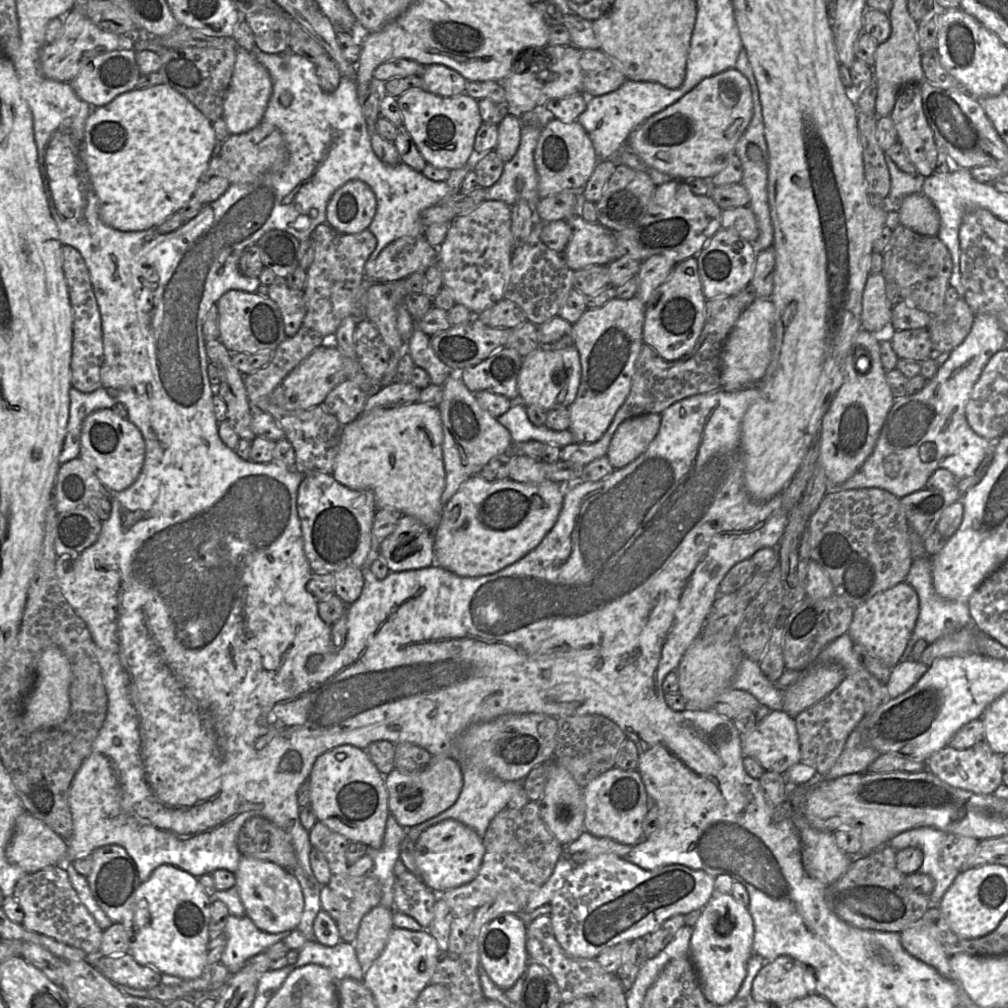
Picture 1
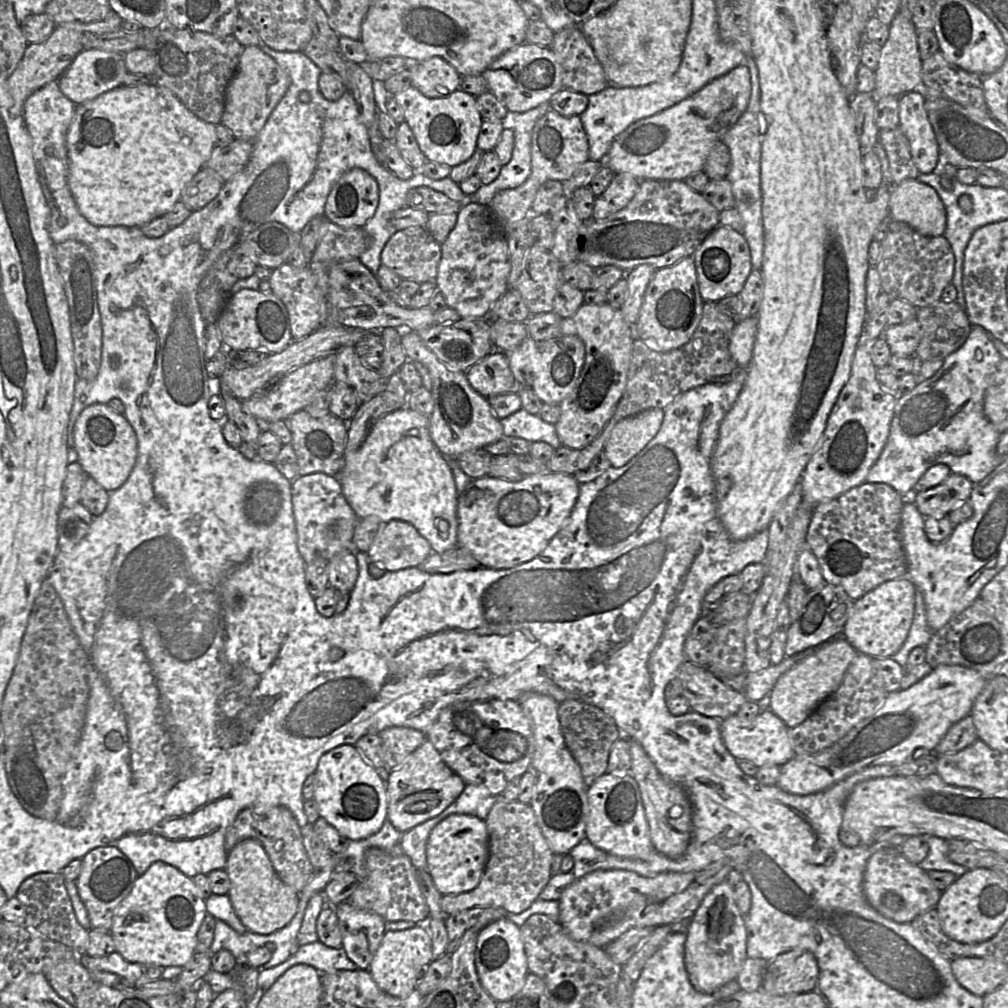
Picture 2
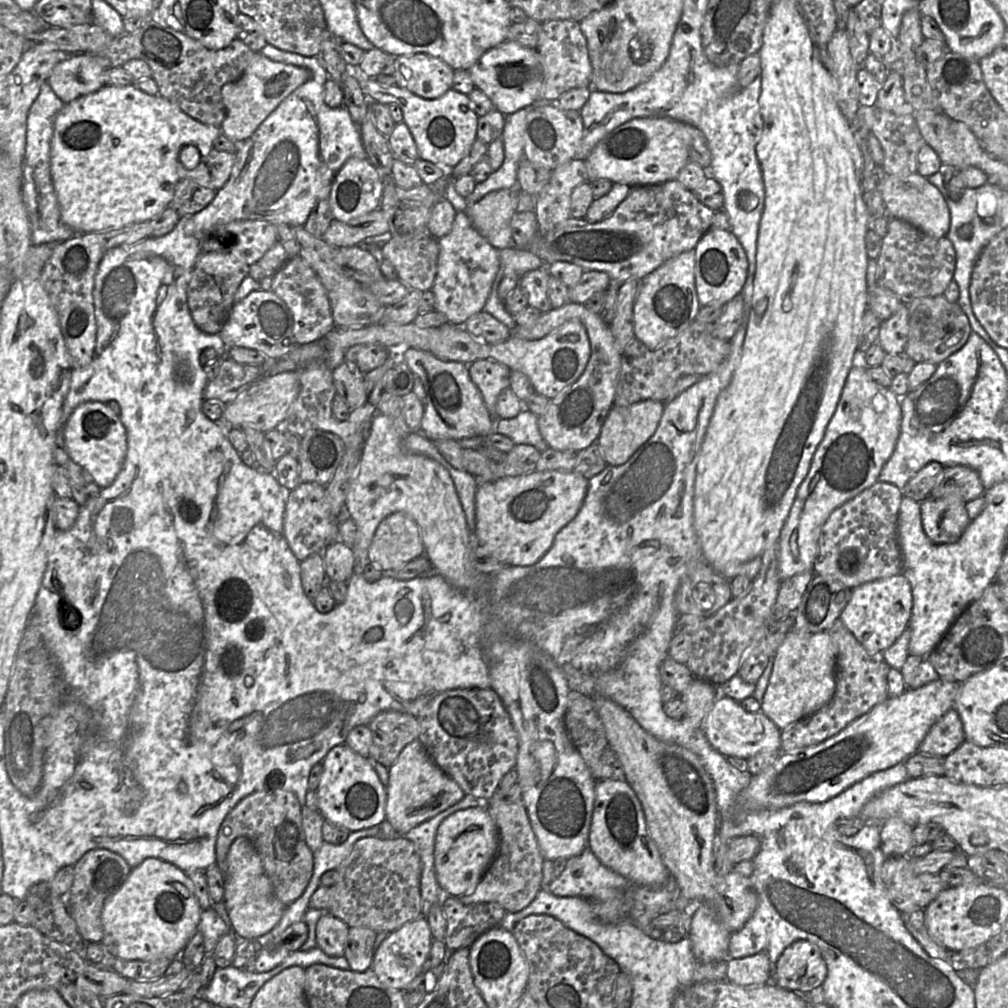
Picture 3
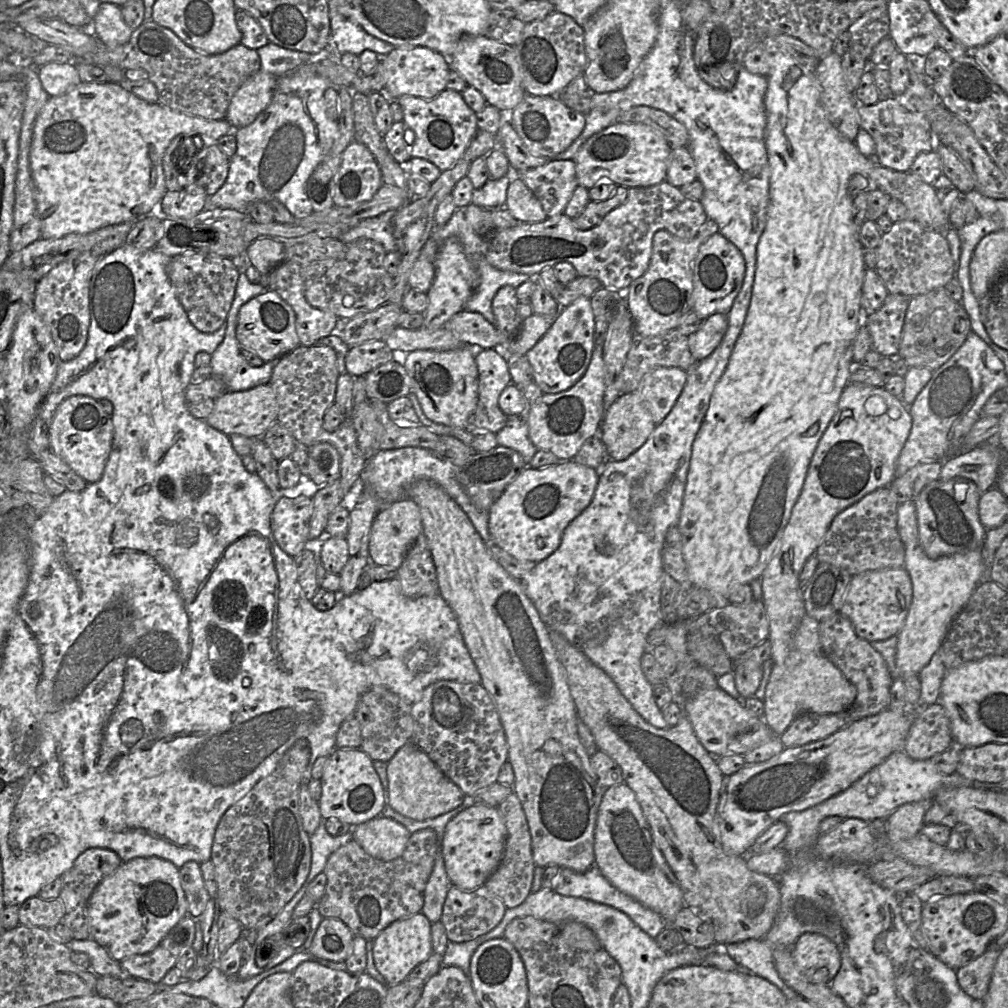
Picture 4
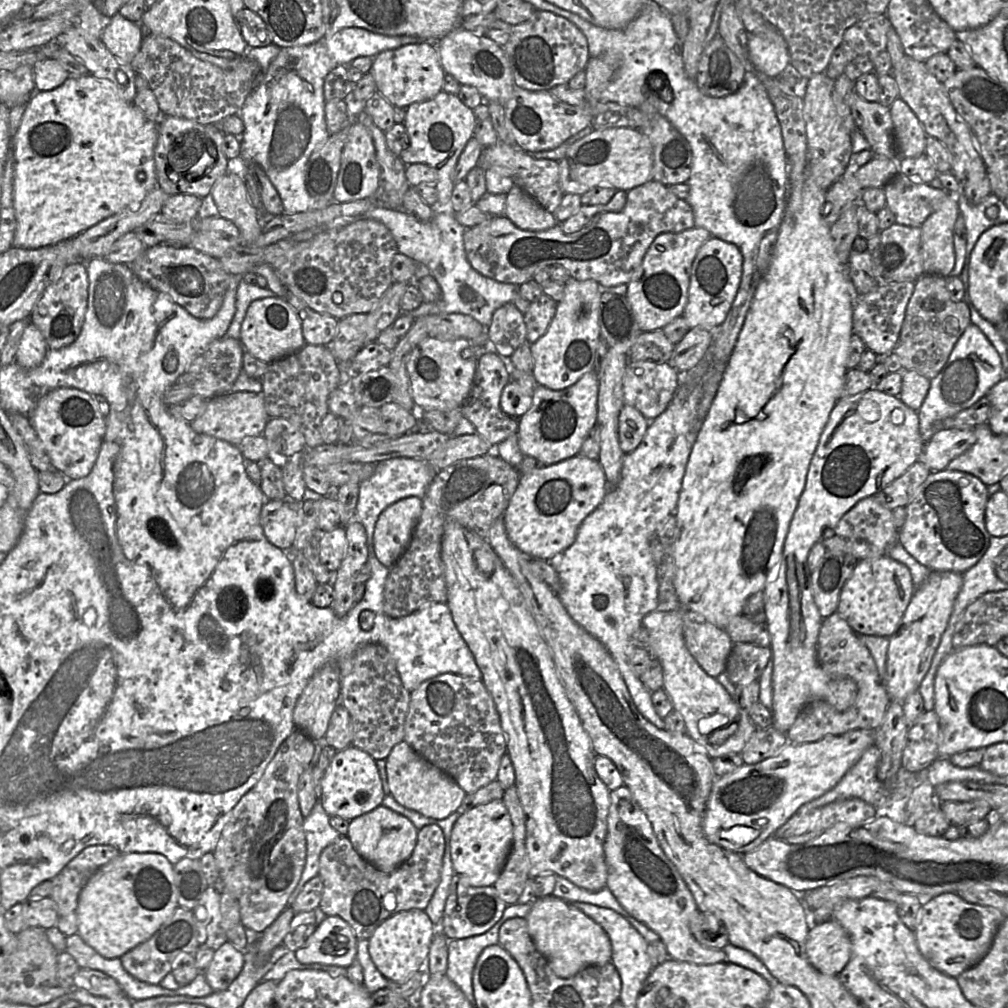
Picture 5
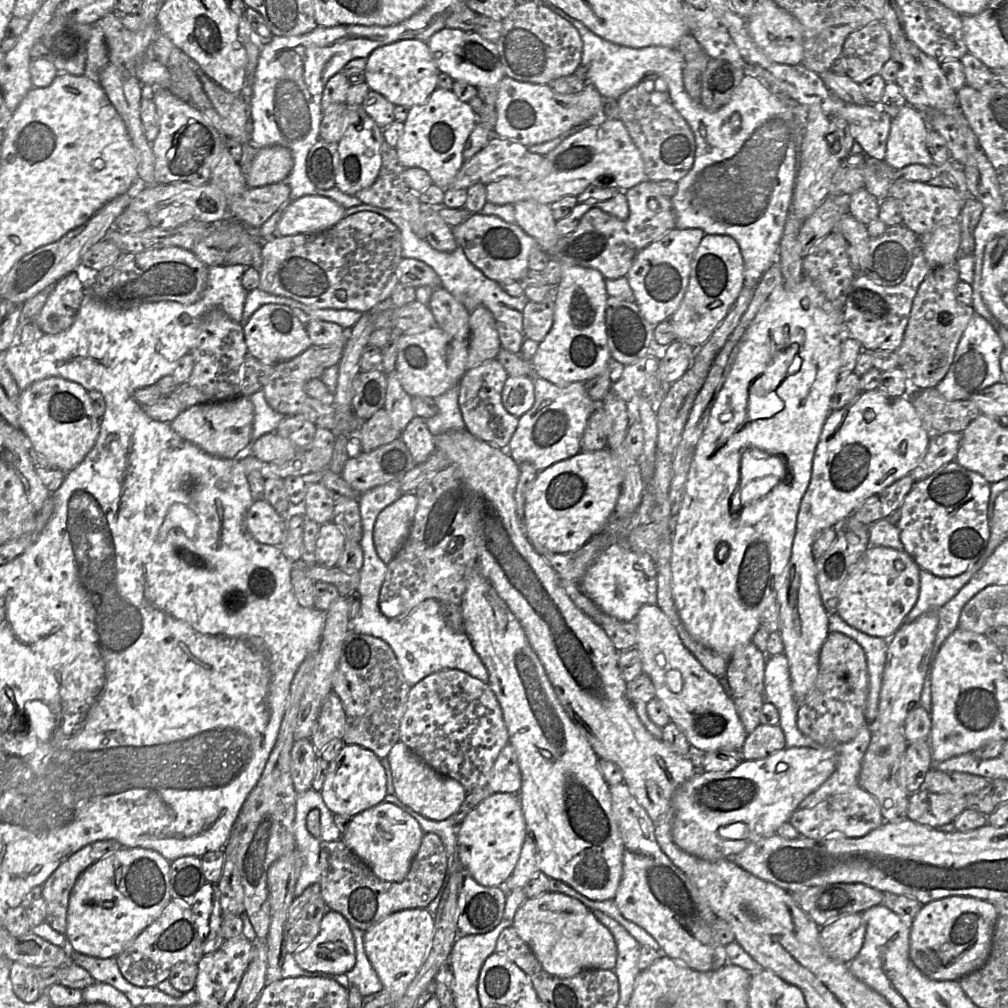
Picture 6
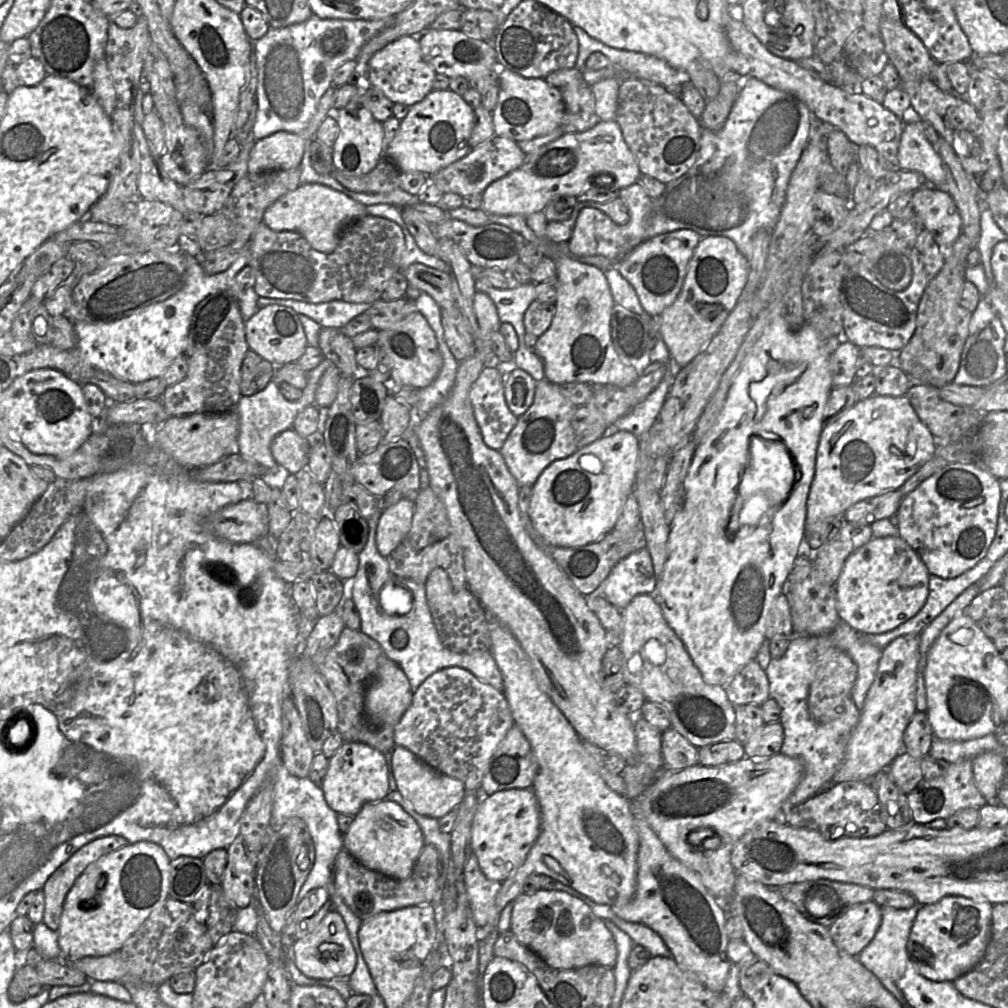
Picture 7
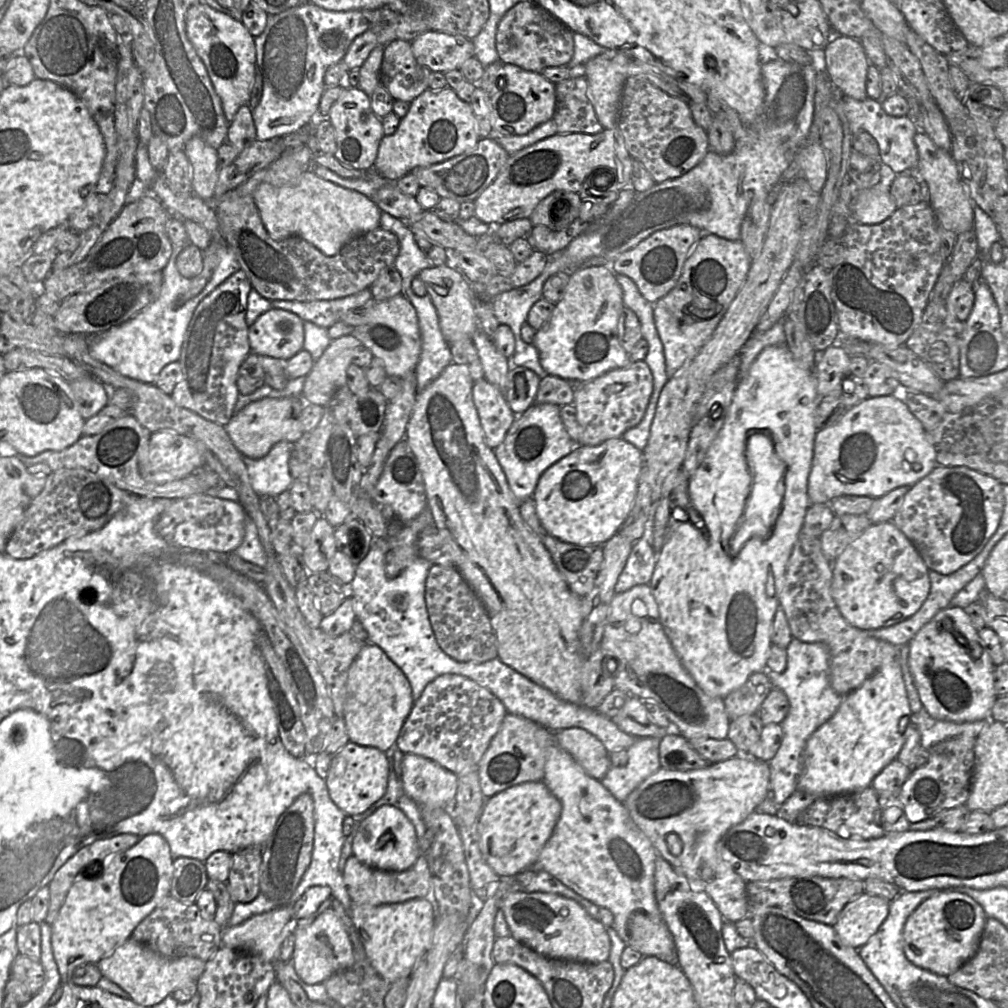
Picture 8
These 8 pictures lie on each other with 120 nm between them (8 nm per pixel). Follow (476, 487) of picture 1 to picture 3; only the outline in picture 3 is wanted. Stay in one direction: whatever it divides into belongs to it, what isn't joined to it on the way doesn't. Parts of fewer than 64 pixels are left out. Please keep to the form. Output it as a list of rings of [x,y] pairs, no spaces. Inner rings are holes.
[[[533,471],[482,482],[475,495],[478,544],[505,566],[531,566],[551,548],[556,534],[583,505],[589,479],[574,471]]]

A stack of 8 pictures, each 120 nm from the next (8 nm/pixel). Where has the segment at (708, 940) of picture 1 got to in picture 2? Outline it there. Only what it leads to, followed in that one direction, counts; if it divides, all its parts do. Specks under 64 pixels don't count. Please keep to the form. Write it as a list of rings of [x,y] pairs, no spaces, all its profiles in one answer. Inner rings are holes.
[[[726,880],[714,886],[703,898],[691,918],[684,948],[686,971],[696,991],[711,994],[736,980],[747,959],[744,916],[734,901],[733,887]]]

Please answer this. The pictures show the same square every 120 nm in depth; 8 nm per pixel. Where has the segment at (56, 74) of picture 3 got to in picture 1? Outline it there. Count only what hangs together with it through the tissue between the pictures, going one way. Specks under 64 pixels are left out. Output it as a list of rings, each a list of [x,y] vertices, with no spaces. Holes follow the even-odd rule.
[[[117,49],[91,58],[70,82],[77,96],[92,108],[109,104],[117,96],[136,88],[141,75],[134,49]]]

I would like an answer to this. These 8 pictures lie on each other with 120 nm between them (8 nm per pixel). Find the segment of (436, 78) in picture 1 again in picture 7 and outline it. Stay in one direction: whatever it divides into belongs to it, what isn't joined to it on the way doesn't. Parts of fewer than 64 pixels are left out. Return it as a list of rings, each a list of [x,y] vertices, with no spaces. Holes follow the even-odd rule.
[[[418,35],[402,36],[377,51],[366,64],[366,76],[372,87],[381,90],[395,103],[408,107],[420,102],[434,89],[436,71],[422,56]]]

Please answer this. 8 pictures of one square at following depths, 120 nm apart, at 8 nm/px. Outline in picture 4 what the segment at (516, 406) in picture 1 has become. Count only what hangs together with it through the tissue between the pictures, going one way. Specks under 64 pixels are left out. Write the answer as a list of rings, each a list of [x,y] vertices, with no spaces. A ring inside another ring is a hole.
[[[525,416],[508,417],[505,427],[496,436],[498,446],[517,451],[529,466],[531,459],[538,450],[529,439]]]

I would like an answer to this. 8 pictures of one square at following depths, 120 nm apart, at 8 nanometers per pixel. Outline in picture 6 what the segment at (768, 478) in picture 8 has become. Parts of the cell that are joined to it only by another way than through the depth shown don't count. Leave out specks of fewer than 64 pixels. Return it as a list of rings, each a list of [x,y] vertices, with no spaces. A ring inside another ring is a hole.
[[[749,447],[742,454],[740,488],[767,476],[776,476],[780,480],[786,479],[788,476],[786,457],[777,452]]]

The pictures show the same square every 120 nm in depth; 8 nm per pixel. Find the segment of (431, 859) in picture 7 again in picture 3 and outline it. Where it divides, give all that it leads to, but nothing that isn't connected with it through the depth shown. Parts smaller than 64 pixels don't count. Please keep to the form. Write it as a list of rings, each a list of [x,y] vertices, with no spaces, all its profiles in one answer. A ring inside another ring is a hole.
[[[404,836],[385,839],[363,837],[354,844],[349,855],[337,866],[338,878],[331,886],[331,899],[326,910],[350,927],[394,931],[416,919],[421,913],[421,859],[414,843]]]

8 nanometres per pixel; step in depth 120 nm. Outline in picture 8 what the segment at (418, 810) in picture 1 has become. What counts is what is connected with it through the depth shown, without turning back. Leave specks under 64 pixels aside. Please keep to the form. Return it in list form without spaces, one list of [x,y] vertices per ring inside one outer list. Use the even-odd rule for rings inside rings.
[[[404,754],[401,780],[404,794],[419,806],[449,808],[455,800],[457,775],[423,756]]]

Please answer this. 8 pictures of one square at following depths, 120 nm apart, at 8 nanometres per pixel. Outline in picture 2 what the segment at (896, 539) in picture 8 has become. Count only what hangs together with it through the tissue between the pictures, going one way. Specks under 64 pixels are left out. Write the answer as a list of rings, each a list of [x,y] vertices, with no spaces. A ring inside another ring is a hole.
[[[905,576],[885,581],[853,603],[842,636],[857,651],[872,658],[890,658],[904,644],[912,625],[916,586]]]

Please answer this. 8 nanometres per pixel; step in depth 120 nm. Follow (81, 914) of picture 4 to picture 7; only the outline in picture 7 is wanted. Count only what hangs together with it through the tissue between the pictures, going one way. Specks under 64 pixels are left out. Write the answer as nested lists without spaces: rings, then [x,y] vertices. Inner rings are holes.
[[[122,836],[102,837],[84,845],[62,864],[42,889],[45,896],[43,922],[57,932],[66,896],[78,877],[90,864],[128,844]]]

